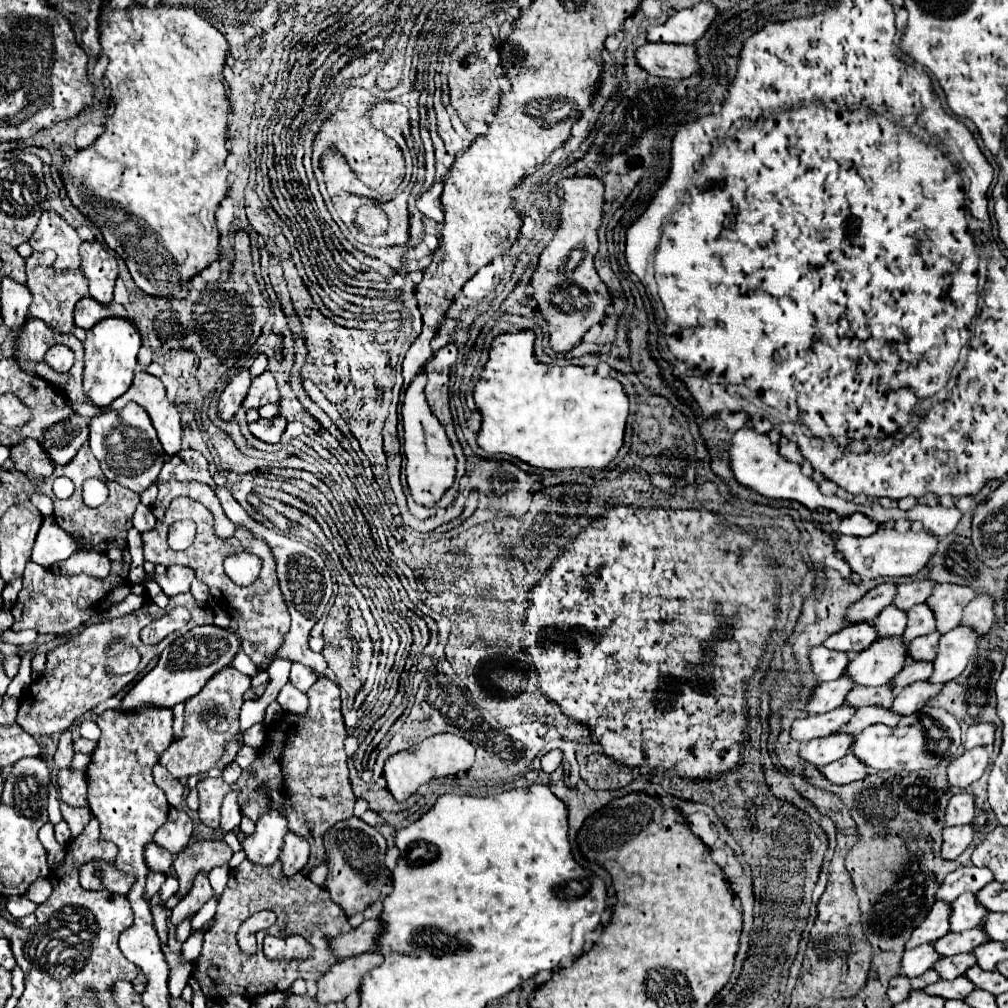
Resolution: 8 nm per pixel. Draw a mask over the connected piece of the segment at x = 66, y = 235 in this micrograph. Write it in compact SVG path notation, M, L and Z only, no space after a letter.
M52 210L42 212L38 228L34 230L34 234L28 242L38 252L44 252L44 250L56 252L56 262L52 264L54 270L58 270L58 272L80 270L78 246L82 244L82 240L76 234L76 230L56 212L52 212Z

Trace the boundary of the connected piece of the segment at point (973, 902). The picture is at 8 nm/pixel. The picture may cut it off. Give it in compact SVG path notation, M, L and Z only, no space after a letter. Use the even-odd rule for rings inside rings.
M962 894L960 898L956 898L952 902L954 906L954 914L950 918L950 928L952 932L962 932L962 930L970 930L970 928L978 928L982 924L982 920L990 914L990 910L986 910L974 894Z

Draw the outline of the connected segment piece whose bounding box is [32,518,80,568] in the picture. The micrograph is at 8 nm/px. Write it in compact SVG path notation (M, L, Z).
M44 518L32 550L32 562L48 568L60 560L66 560L76 550L80 548L74 544L74 538L70 538L70 534L58 528L54 518Z

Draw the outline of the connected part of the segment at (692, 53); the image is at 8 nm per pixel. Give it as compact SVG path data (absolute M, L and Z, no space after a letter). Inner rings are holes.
M646 42L636 52L638 64L660 78L690 78L702 72L696 46L688 44L662 44Z

